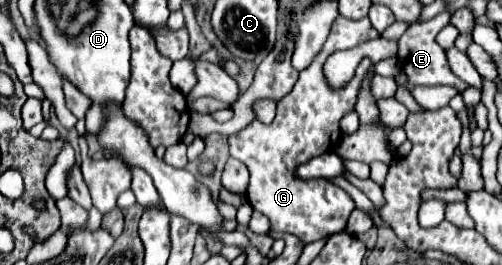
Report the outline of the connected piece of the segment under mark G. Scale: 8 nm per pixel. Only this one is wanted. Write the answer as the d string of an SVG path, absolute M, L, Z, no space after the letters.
M337 17L337 21L331 27L327 43L323 45L321 53L313 59L313 65L299 73L299 79L291 89L291 93L287 93L283 101L279 101L277 117L273 119L273 123L265 125L265 123L251 121L247 129L241 131L241 135L237 133L229 137L231 157L237 157L239 161L243 161L251 173L247 201L251 203L253 209L257 209L269 219L271 233L277 233L277 231L291 233L291 235L297 235L301 241L311 243L317 239L327 239L345 229L351 211L355 209L355 203L351 197L343 189L329 183L327 179L299 181L294 176L294 172L299 164L306 163L314 156L321 155L337 145L337 135L341 139L339 121L347 113L355 111L361 83L373 65L371 59L365 57L359 63L351 83L345 89L335 91L325 83L321 73L325 59L333 51L357 47L359 43L371 41L375 37L379 37L379 33L367 17L359 21Z

